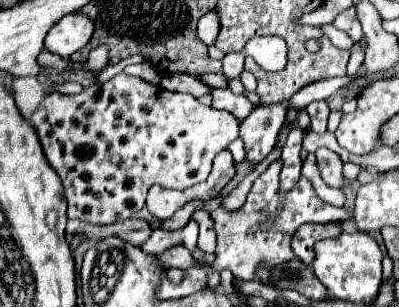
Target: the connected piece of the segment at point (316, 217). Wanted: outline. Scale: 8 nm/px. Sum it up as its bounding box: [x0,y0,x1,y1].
[209,160,353,280]

